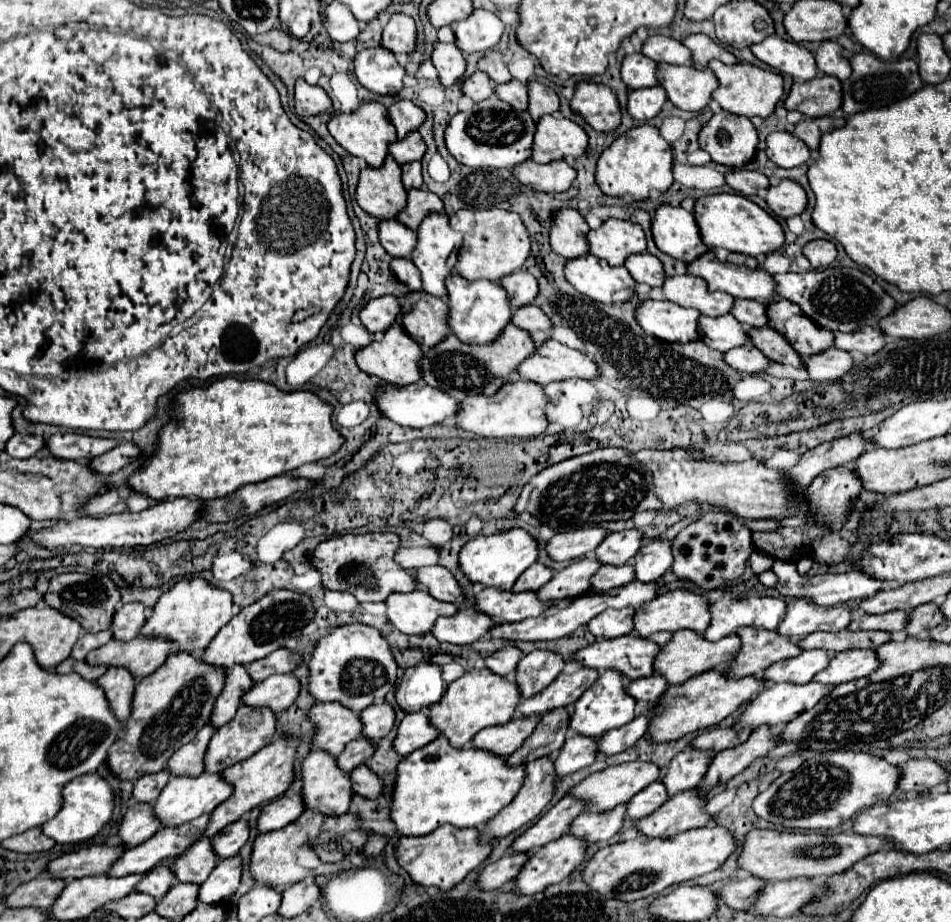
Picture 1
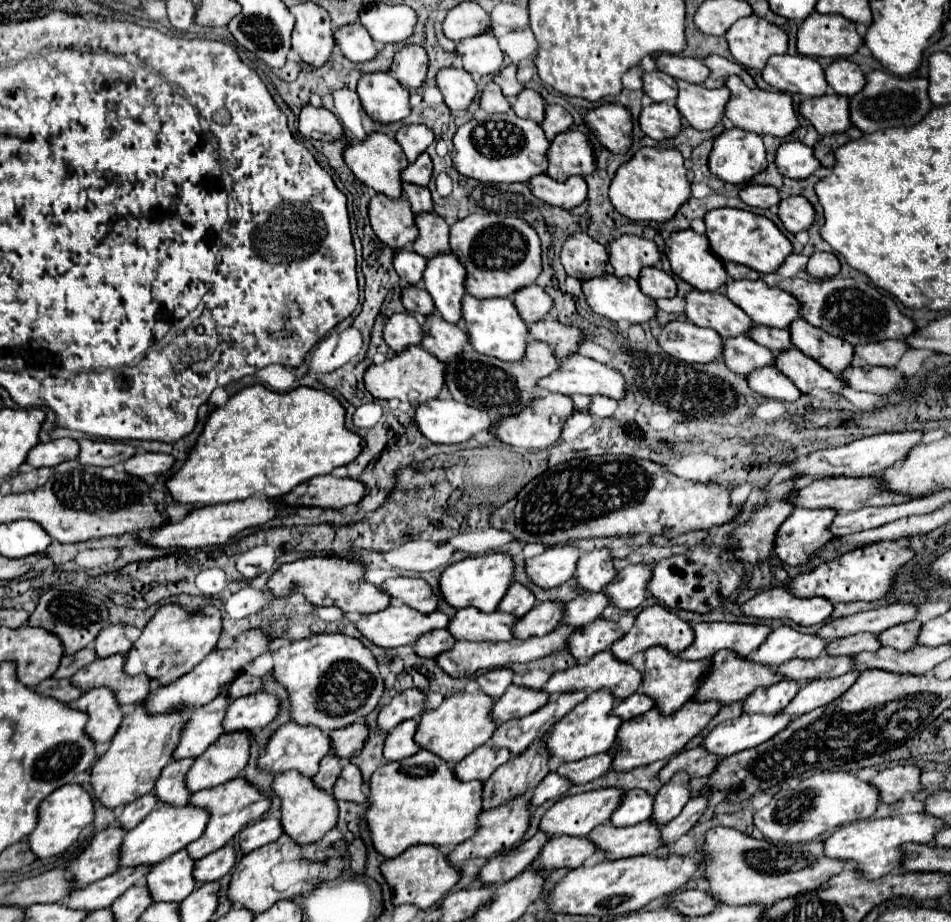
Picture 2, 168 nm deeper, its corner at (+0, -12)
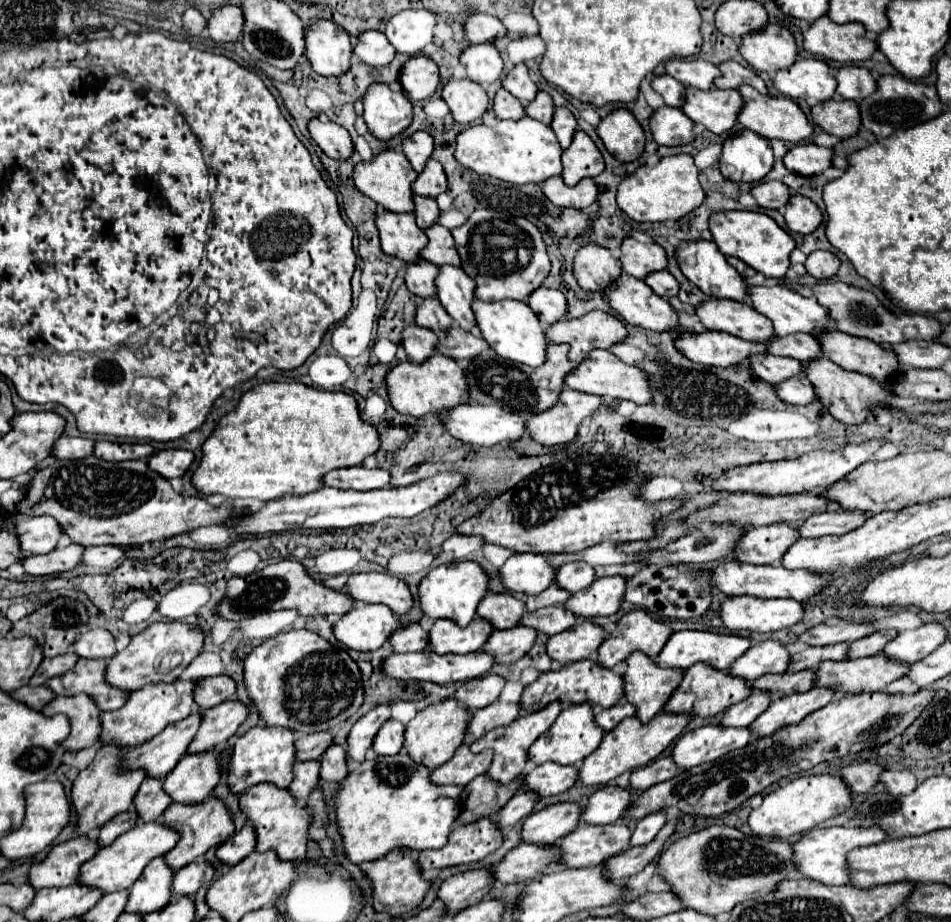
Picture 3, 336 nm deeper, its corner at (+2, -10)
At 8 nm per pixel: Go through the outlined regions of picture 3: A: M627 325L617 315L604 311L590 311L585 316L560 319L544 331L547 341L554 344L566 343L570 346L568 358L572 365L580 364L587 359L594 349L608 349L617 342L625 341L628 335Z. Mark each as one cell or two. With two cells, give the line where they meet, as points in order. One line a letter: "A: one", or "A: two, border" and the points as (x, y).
A: one

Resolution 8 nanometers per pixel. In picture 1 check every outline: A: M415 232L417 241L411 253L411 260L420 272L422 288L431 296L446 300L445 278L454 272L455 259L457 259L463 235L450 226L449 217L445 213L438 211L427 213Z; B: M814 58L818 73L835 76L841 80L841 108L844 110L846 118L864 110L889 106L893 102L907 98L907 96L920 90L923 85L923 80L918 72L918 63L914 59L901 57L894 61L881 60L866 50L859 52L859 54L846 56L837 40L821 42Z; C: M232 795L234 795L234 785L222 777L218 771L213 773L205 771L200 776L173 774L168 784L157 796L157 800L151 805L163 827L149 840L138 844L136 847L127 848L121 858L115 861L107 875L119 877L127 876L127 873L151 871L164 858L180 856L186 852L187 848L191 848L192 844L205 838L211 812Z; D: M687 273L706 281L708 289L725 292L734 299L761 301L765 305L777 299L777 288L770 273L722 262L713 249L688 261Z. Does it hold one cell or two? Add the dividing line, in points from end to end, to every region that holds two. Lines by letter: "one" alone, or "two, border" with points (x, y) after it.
A: one
B: two, border (848, 56), (851, 71), (841, 81)
C: two, border (209, 815), (205, 813), (183, 823), (163, 827)
D: one

